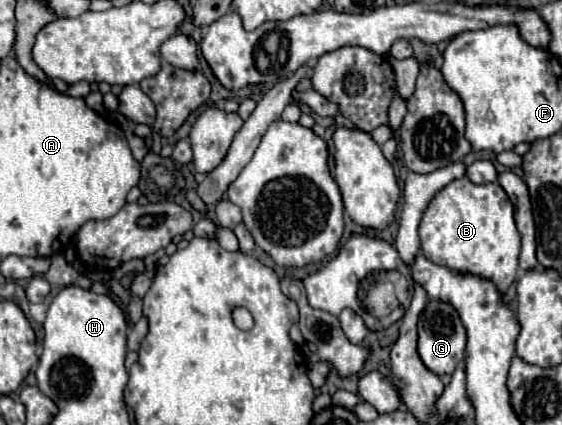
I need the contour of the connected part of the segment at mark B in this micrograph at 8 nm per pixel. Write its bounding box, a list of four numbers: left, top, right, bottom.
[420,178,520,296]

